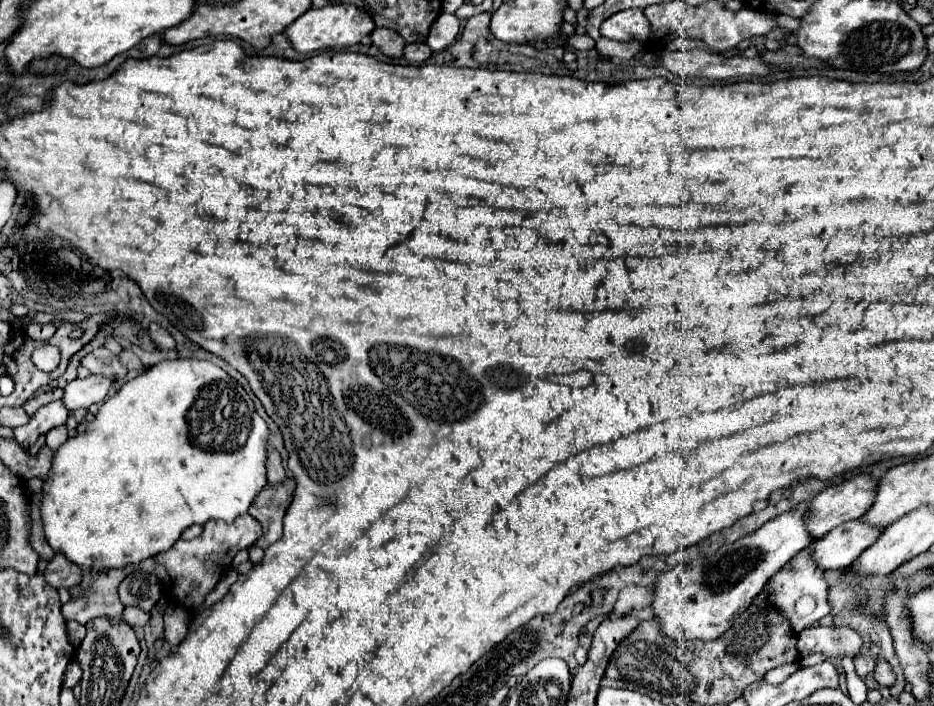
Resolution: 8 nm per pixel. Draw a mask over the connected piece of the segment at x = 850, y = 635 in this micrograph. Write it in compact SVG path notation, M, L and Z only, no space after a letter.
M808 627L798 633L800 655L824 653L830 659L842 659L856 657L860 647L860 635L850 627Z

